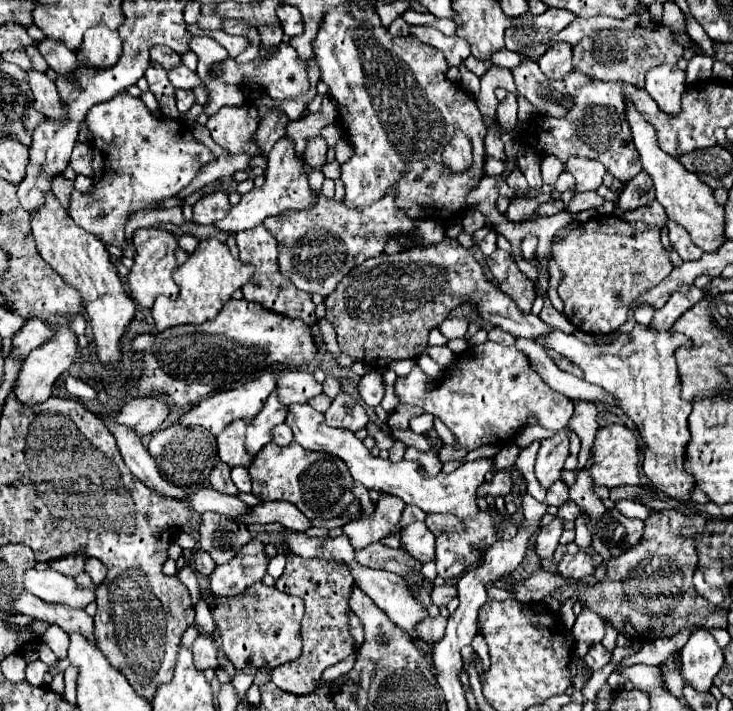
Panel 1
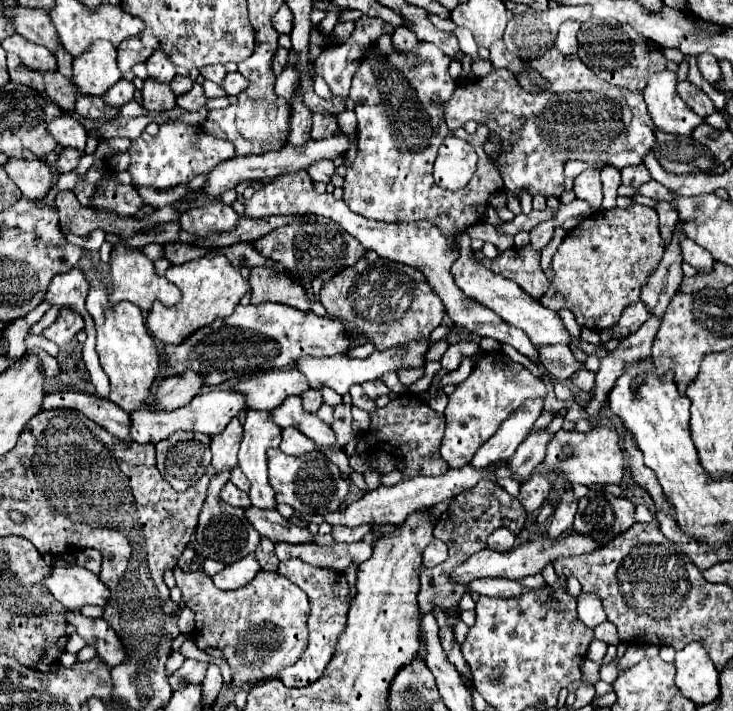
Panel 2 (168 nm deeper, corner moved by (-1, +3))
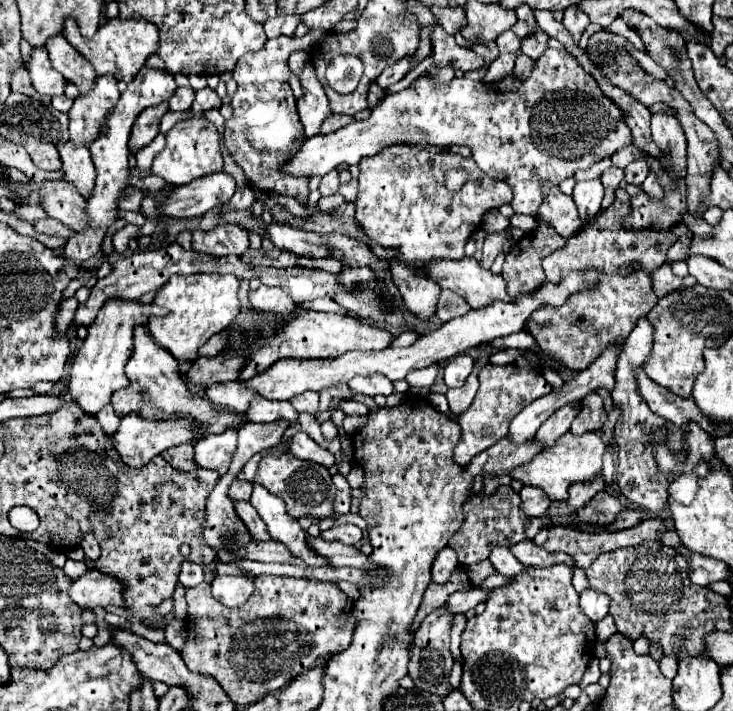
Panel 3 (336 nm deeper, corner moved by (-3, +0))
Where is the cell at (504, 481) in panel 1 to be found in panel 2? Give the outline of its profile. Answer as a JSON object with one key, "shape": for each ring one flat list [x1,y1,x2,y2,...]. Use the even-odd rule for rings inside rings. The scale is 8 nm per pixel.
{"shape":[[540,428,532,432,516,450,516,454,508,460,508,468,512,468,522,480,528,480,532,472,538,470,538,466,544,462,546,446,552,440,552,432,548,428]]}

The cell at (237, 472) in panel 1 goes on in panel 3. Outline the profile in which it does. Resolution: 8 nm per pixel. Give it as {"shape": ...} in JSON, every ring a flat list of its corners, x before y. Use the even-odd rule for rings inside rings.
{"shape":[[236,479,236,483,232,483,232,487,228,491,230,499,244,499,244,501,248,501,250,493,252,493,252,483,250,481,240,481,240,479]]}

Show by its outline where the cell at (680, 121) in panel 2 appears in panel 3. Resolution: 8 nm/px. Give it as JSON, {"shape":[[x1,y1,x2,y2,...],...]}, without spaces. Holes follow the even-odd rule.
{"shape":[[664,111,652,113,652,139,654,143,670,153,670,161,664,163,664,169,684,177,686,167,686,135,684,127,676,115]]}

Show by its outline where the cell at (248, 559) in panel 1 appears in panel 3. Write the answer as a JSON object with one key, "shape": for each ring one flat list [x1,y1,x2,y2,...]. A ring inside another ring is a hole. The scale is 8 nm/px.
{"shape":[[216,575,212,581,212,595,228,607,240,607,254,591,252,575]]}

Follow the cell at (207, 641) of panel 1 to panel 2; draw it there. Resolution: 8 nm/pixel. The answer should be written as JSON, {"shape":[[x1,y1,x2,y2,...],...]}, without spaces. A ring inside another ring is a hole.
{"shape":[[186,660,182,664,182,668,178,668,172,676,170,676,170,686,172,692,178,690,178,684,202,684,204,674,206,674,208,664,198,662,198,660]]}

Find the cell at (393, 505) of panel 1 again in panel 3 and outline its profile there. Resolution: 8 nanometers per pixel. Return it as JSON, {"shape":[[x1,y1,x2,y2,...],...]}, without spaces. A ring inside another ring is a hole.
{"shape":[[338,525,338,527,332,527,328,531,322,531,320,535,326,541,340,541,344,545,354,545,356,541,362,539,362,531,356,525]]}

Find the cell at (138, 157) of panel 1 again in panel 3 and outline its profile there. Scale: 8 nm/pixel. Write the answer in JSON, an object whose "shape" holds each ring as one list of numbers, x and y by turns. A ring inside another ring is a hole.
{"shape":[[190,117,176,123,166,135,166,147,152,161,152,175,164,177,170,185,186,185,212,171,222,171,224,161,218,147,216,127,202,117]]}

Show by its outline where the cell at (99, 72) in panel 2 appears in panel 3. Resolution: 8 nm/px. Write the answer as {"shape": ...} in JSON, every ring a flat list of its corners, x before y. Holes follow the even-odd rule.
{"shape":[[98,75,88,93,80,93,68,111,70,139,88,145,88,139,100,131,100,119,112,111,120,97,118,81,112,75]]}

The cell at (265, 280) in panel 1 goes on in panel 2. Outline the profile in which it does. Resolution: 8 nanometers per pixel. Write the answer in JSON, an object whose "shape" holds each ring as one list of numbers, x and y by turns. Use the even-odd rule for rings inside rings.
{"shape":[[254,268,250,274,250,286,254,304,280,302,304,312,310,310,310,300,304,288,272,268]]}

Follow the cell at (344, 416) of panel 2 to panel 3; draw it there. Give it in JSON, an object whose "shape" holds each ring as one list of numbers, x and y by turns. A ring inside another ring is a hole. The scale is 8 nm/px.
{"shape":[[340,401,340,409,346,415,366,415,368,413,368,407,358,401]]}

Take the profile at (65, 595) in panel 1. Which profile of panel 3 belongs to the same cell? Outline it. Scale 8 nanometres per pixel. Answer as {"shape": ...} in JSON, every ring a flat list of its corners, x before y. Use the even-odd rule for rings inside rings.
{"shape":[[88,569,82,577,72,581,68,595,82,609,96,609,96,607,106,607,106,605,122,607,124,605,120,583,112,575,104,575,98,569]]}

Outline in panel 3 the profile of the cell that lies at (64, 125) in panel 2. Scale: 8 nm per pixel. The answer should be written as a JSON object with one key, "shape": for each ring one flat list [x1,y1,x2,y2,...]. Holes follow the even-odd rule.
{"shape":[[72,141,64,143,58,147,62,163,64,163,64,179,68,179,82,197,88,199,88,195,92,193,92,183,96,179,96,171,94,171,94,163,90,157,90,151,86,145,76,145]]}

